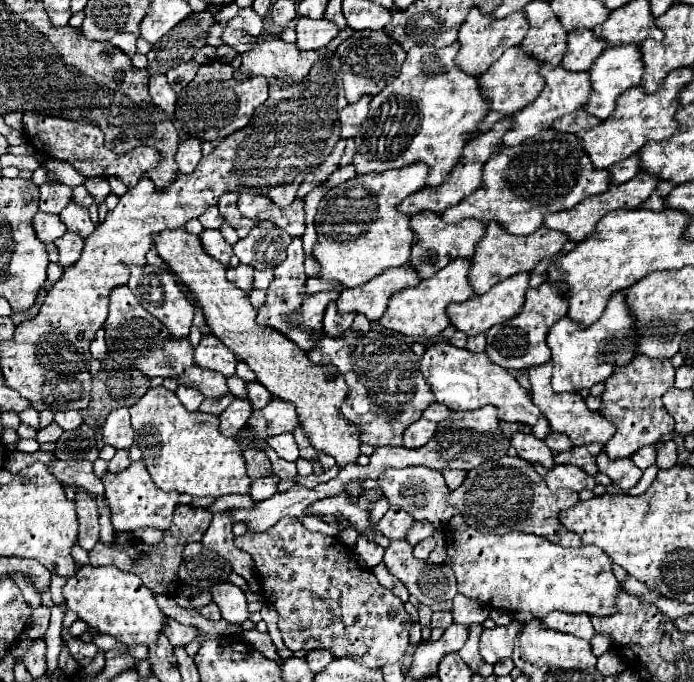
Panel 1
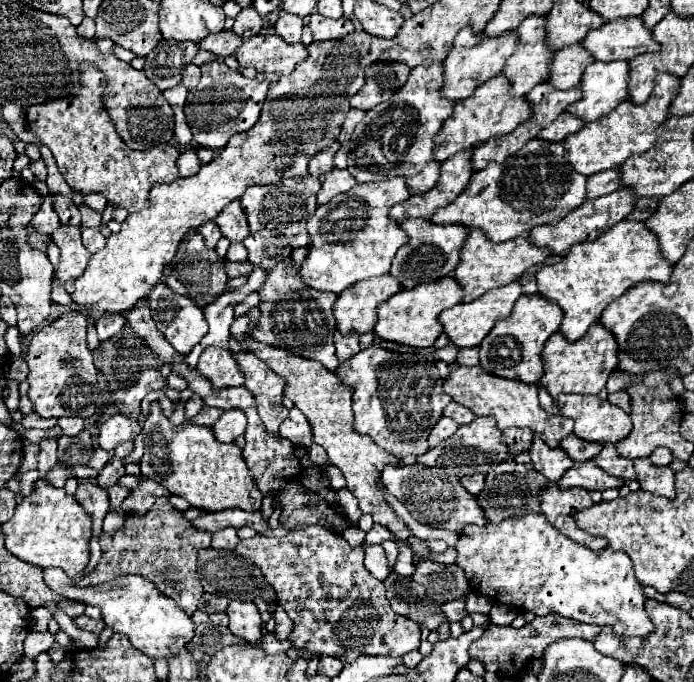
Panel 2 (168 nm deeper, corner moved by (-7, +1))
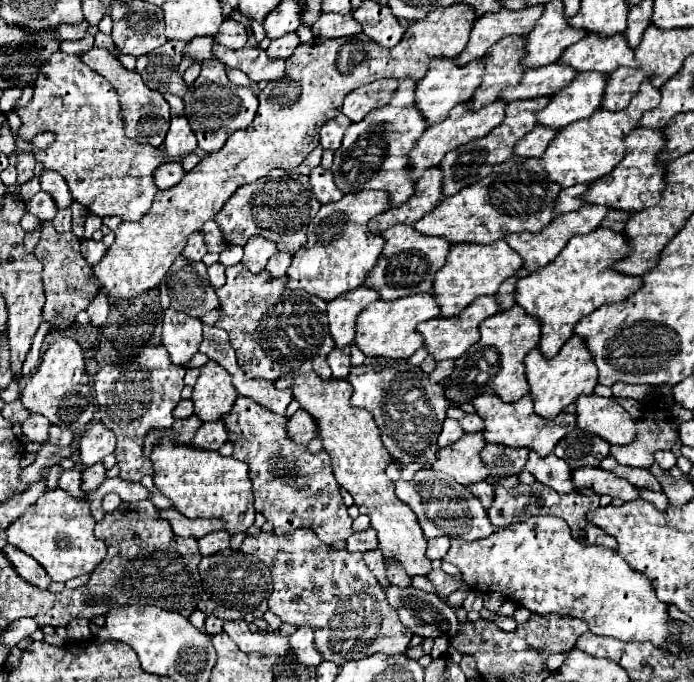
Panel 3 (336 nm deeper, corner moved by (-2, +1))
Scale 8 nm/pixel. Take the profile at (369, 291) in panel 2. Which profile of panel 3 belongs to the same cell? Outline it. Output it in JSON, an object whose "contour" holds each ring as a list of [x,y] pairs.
{"contour":[[[359,286],[327,304],[329,330],[337,348],[345,348],[353,342],[357,316],[375,300],[379,300],[379,292],[375,288]]]}

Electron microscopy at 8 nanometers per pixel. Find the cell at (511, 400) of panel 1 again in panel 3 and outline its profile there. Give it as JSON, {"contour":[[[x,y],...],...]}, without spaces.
{"contour":[[[485,392],[485,394],[477,394],[471,400],[471,404],[475,406],[477,414],[485,420],[485,440],[487,442],[505,444],[505,446],[511,446],[511,448],[527,446],[527,448],[535,450],[539,456],[547,456],[549,452],[553,452],[555,444],[575,428],[575,416],[573,414],[565,412],[565,426],[557,426],[555,422],[535,414],[531,394],[525,394],[515,404],[507,404],[495,392]]]}

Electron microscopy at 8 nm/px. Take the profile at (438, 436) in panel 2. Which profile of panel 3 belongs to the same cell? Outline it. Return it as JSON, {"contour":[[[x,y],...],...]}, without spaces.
{"contour":[[[445,418],[443,422],[443,430],[439,434],[439,448],[453,444],[455,440],[459,440],[463,436],[463,428],[453,420],[453,418]]]}

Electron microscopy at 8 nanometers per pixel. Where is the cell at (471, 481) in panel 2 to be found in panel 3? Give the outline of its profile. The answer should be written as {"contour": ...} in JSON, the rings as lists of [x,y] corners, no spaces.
{"contour":[[[477,482],[477,484],[471,484],[471,486],[467,486],[467,488],[473,492],[473,496],[477,496],[477,498],[481,500],[481,504],[483,504],[485,508],[491,506],[491,496],[493,496],[493,486],[491,486],[491,484],[487,484],[487,482]]]}

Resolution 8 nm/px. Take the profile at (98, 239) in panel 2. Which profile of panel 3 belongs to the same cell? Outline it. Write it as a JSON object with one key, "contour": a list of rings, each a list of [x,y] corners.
{"contour":[[[81,240],[81,254],[83,258],[93,266],[97,264],[107,252],[107,246],[103,242],[95,242],[95,240]]]}

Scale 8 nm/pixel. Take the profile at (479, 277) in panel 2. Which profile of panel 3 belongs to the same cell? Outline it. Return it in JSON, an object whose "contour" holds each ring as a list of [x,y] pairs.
{"contour":[[[505,242],[495,244],[453,244],[445,266],[437,272],[433,284],[433,296],[441,304],[441,316],[457,316],[467,304],[485,294],[497,294],[499,286],[523,268],[523,258]]]}

